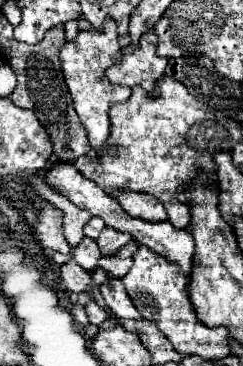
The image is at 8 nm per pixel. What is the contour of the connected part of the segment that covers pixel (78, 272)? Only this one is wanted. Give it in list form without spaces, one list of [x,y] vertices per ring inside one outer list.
[[[70,260],[68,264],[62,266],[62,278],[64,278],[64,284],[70,292],[76,292],[76,294],[78,292],[88,292],[98,306],[102,306],[104,310],[108,308],[102,294],[100,294],[100,290],[98,290],[98,286],[94,284],[92,276],[84,268],[80,268],[74,260]]]

